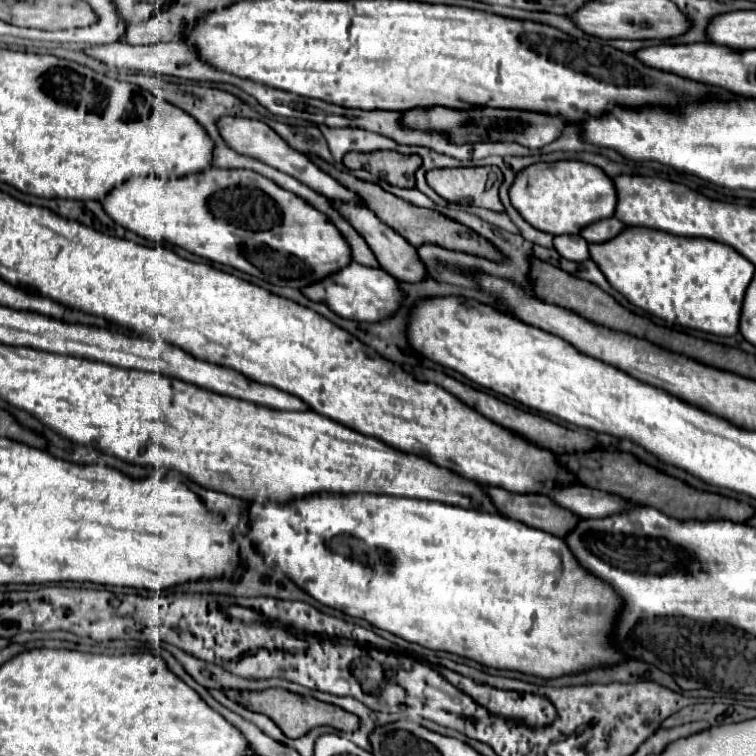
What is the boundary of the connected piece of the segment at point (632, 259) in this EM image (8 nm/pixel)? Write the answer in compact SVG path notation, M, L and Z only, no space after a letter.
M627 227L619 239L589 247L591 259L629 303L689 329L715 335L735 335L739 331L741 303L755 265L733 247L705 237L677 237L647 227Z

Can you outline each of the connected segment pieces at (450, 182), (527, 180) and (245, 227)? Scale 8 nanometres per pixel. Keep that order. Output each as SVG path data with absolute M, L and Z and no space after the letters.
M453 167L427 171L429 187L449 203L467 203L491 211L503 211L499 185L503 175L497 167Z
M583 161L535 163L515 177L509 191L511 205L539 231L551 235L575 235L593 221L613 217L617 193L613 181L595 165Z
M209 167L207 171L179 179L167 179L165 183L159 177L129 179L127 183L115 187L115 191L111 191L111 195L107 195L107 199L103 199L101 203L107 215L111 215L111 219L127 231L133 231L157 243L167 241L171 245L187 249L193 255L235 267L273 285L289 285L301 289L305 285L317 283L317 279L323 279L329 273L339 271L351 261L347 241L323 213L315 211L315 207L311 207L291 191L271 183L271 179L265 179L263 175L247 169Z

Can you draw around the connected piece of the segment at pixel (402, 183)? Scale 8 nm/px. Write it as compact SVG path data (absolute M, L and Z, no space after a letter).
M349 151L343 157L343 165L347 169L367 169L391 185L413 189L415 171L421 167L421 157L401 155L397 151L371 151L371 153Z

